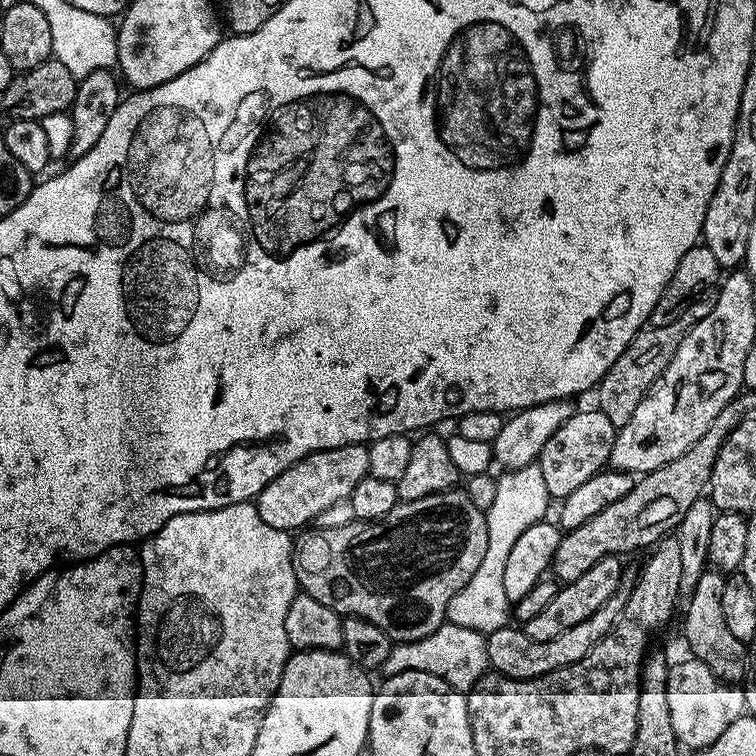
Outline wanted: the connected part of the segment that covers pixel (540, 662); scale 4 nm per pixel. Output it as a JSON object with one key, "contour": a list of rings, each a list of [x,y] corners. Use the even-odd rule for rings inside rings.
{"contour":[[[628,574],[621,575],[620,585],[616,592],[605,604],[598,606],[598,610],[594,610],[594,614],[590,614],[590,618],[586,618],[586,622],[578,622],[578,626],[572,627],[571,630],[565,630],[563,634],[558,634],[558,638],[550,638],[550,642],[534,642],[534,638],[526,635],[523,627],[520,626],[499,628],[487,633],[485,646],[488,668],[493,672],[501,672],[506,678],[529,680],[538,678],[542,674],[550,674],[554,670],[565,668],[574,662],[582,662],[582,658],[586,658],[586,654],[590,654],[594,650],[594,646],[598,646],[598,642],[602,642],[602,638],[606,638],[606,634],[610,634],[614,630],[614,626],[619,624],[627,613],[628,599],[633,587],[633,577],[631,575],[628,577]]]}

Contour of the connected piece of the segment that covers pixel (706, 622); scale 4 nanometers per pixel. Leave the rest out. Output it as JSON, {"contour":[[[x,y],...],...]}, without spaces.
{"contour":[[[705,570],[698,578],[698,582],[690,590],[692,596],[688,600],[688,609],[684,612],[684,640],[693,657],[701,660],[709,670],[726,684],[739,685],[748,675],[748,650],[745,641],[734,638],[726,627],[726,621],[722,615],[722,590],[724,589],[725,573],[715,570]]]}

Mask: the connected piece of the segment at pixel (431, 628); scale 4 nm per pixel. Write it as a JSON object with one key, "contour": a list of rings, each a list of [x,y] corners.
{"contour":[[[457,486],[447,488],[445,492],[426,494],[426,498],[400,500],[394,506],[394,510],[390,510],[390,514],[386,514],[377,520],[354,519],[351,523],[334,526],[333,528],[309,527],[295,537],[292,546],[292,565],[294,566],[299,591],[303,595],[322,602],[322,606],[330,606],[330,610],[334,610],[342,618],[345,616],[357,616],[366,622],[374,622],[374,626],[378,626],[378,630],[382,630],[393,642],[408,644],[434,634],[439,627],[445,624],[450,598],[454,598],[454,594],[458,594],[458,590],[462,590],[462,586],[466,586],[466,582],[470,582],[470,578],[474,578],[474,570],[478,570],[478,565],[482,563],[482,557],[485,554],[486,513],[478,510],[478,506],[474,506],[474,502],[470,502],[468,493],[463,487]]]}

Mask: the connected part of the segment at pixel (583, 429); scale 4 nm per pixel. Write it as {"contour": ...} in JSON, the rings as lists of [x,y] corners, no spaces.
{"contour":[[[598,410],[592,412],[573,411],[572,416],[550,438],[546,438],[546,446],[540,451],[539,466],[542,478],[546,482],[546,490],[553,501],[564,500],[582,482],[594,478],[594,474],[605,471],[609,467],[610,450],[614,450],[618,429]]]}

